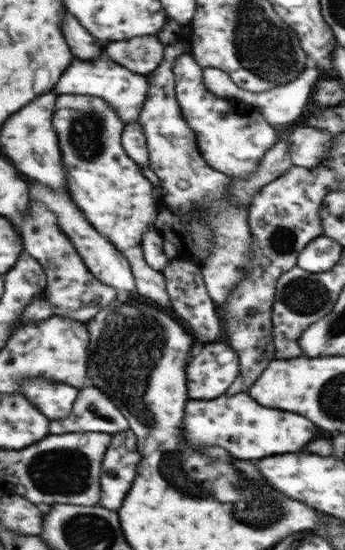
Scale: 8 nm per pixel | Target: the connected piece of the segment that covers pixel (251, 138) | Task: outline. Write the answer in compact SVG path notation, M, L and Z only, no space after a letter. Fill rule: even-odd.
M180 55L172 70L175 74L175 97L179 102L179 109L183 112L189 128L195 132L199 152L205 158L205 162L232 178L243 179L255 173L263 155L279 140L273 126L267 123L259 110L234 114L225 98L217 97L205 87L204 68L199 67L189 55Z

